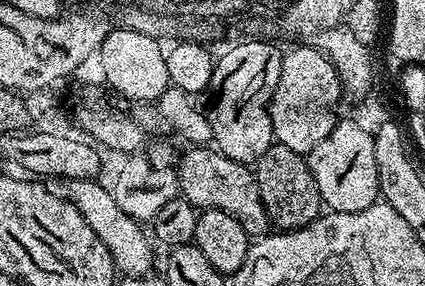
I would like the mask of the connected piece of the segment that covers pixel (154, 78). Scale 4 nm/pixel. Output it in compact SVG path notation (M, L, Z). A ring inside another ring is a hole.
M123 27L109 28L98 52L104 81L116 93L121 93L128 103L138 101L159 102L170 84L166 71L165 46L149 35Z

